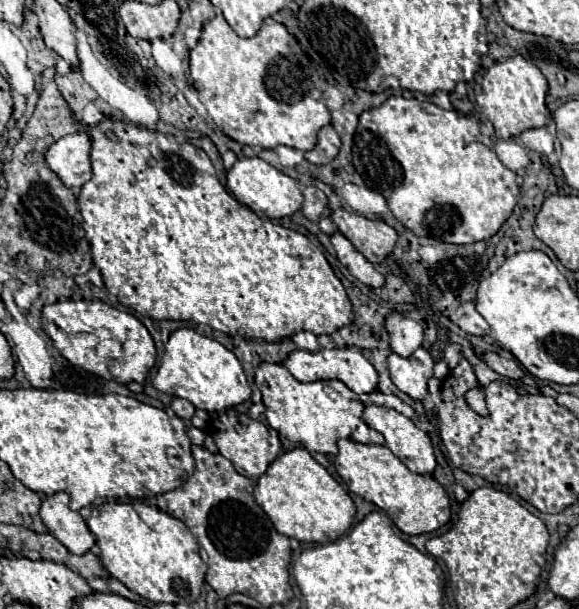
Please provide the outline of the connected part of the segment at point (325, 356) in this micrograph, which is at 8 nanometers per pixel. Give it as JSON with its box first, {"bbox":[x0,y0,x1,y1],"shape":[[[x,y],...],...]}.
{"bbox":[285,347,377,393],"shape":[[[357,347],[345,349],[321,349],[321,351],[293,351],[285,361],[285,367],[297,381],[319,381],[319,379],[339,379],[355,393],[371,393],[377,389],[377,371],[375,367],[363,357]]]}

